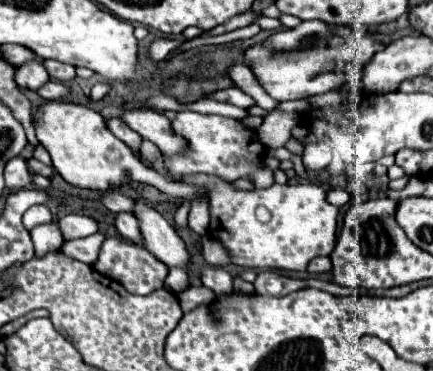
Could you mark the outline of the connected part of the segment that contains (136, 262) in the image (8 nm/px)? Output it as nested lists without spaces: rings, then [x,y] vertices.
[[[106,238],[104,240],[100,256],[98,256],[94,268],[100,274],[104,274],[104,276],[108,276],[108,278],[112,278],[116,282],[120,282],[128,292],[142,294],[142,296],[146,296],[146,294],[162,288],[164,286],[164,278],[168,274],[168,268],[164,264],[160,264],[146,248],[136,246],[132,242],[126,242],[122,238]]]

